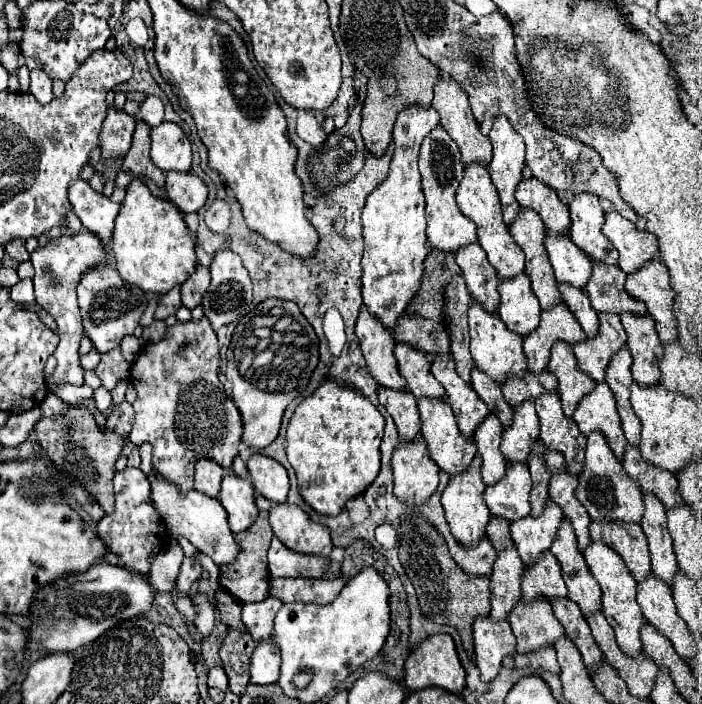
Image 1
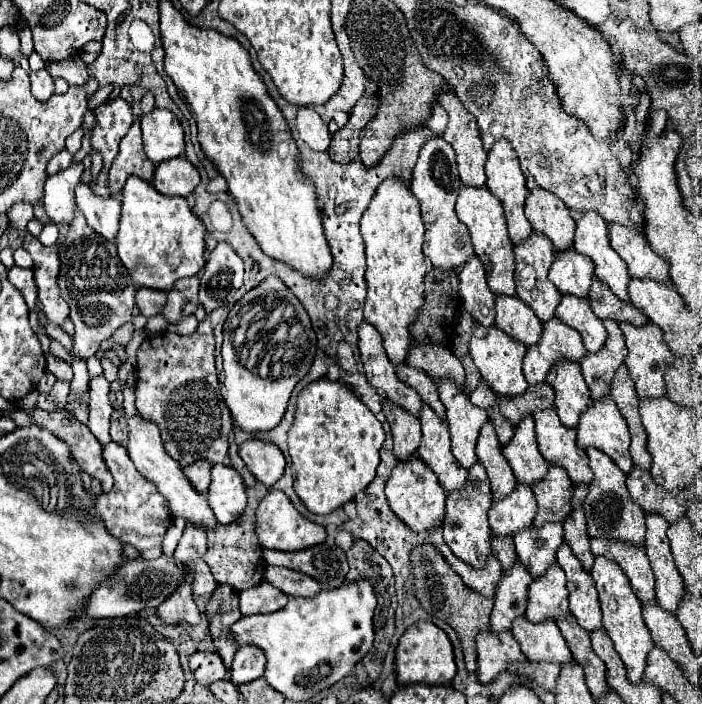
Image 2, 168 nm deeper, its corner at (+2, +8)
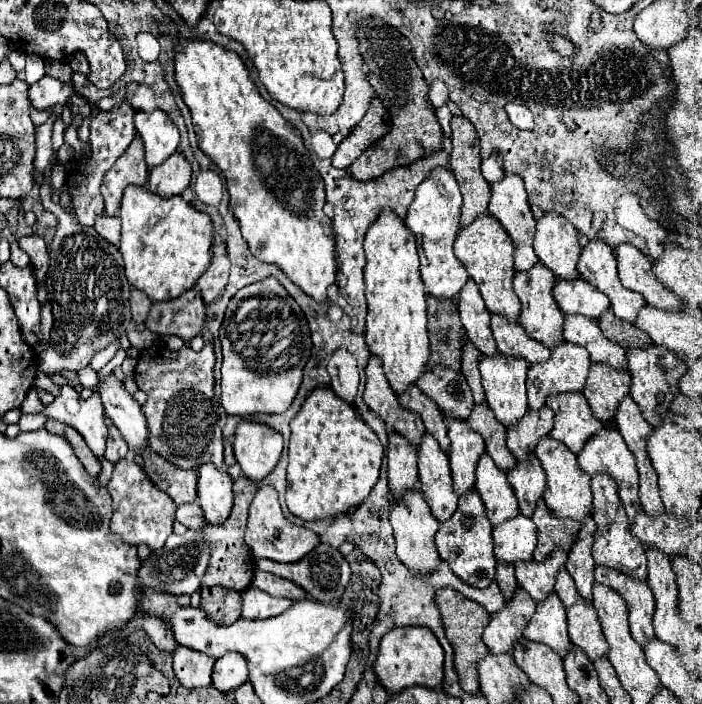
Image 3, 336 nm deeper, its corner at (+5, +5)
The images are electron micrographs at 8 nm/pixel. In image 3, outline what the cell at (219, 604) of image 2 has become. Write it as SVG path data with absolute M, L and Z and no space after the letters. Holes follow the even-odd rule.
M201 587L201 607L215 623L233 623L241 617L241 593L225 587Z

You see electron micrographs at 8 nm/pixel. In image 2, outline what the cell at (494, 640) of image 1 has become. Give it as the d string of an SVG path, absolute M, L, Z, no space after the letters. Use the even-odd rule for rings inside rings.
M482 630L476 636L478 646L478 678L482 684L490 684L502 670L506 670L506 662L524 662L518 642L512 632L492 632Z

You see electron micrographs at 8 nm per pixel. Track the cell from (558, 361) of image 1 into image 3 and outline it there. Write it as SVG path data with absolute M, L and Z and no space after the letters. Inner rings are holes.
M561 393L549 397L547 407L555 413L555 427L549 435L565 443L575 455L597 431L603 429L603 423L591 413L583 393Z

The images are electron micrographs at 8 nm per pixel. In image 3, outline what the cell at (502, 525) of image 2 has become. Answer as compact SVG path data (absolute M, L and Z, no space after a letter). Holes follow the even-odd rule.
M517 515L507 523L493 527L493 541L497 561L509 565L533 561L533 551L537 545L535 523L525 515Z

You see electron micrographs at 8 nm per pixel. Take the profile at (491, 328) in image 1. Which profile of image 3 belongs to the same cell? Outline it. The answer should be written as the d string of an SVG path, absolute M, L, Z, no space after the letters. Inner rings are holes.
M505 355L483 357L479 363L479 371L481 371L481 379L483 379L481 383L485 389L487 405L493 409L499 423L505 427L519 423L519 419L527 413L527 387L525 387L527 369L529 367L527 367L527 363L523 363L523 359L511 359Z

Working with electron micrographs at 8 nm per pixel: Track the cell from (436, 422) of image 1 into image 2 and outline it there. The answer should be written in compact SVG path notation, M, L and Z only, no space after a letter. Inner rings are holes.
M424 404L420 412L420 422L422 422L422 442L418 448L418 456L434 470L446 492L462 488L468 472L454 460L446 420L436 416L436 412L428 404Z

